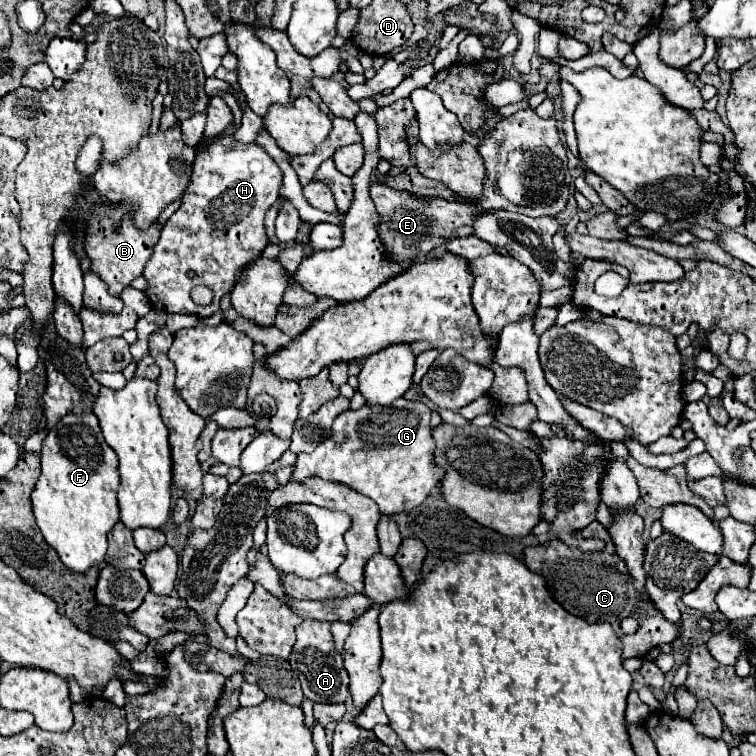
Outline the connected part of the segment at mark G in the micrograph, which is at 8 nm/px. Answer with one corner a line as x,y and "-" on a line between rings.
399,398
389,408
363,406
359,410
347,410
335,418
333,434
325,442
311,454
299,454
293,478
301,482
307,476
319,476
341,482
369,496
381,514
407,512
417,508
445,474
435,464
437,446
431,432
431,410
423,402

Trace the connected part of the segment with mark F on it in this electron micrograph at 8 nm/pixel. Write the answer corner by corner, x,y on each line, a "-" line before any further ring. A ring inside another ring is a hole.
67,414
43,440
41,476
31,494
37,528
73,572
103,566
107,534
119,522
117,454
105,442
95,414

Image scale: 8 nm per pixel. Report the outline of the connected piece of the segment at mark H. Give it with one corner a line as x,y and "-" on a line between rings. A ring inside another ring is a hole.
235,120
229,122
223,134
205,138
205,148
197,152
195,172
191,176
191,190
187,190
187,198
183,198
179,210
163,226
161,238
155,244
155,252
145,266
143,276
149,282
145,294
151,300
155,310
187,312
187,314
199,314
199,316
215,314
219,310
221,296
233,290
235,280
241,274
243,266
259,258
263,248
267,246
265,214
279,198
279,186
281,186
283,172
263,146
255,142
249,142
249,144
237,142
233,128
235,128
-
187,270
195,270
197,276
189,278
-
199,284
209,286
213,290
213,302
209,306
197,306
191,298
191,290

